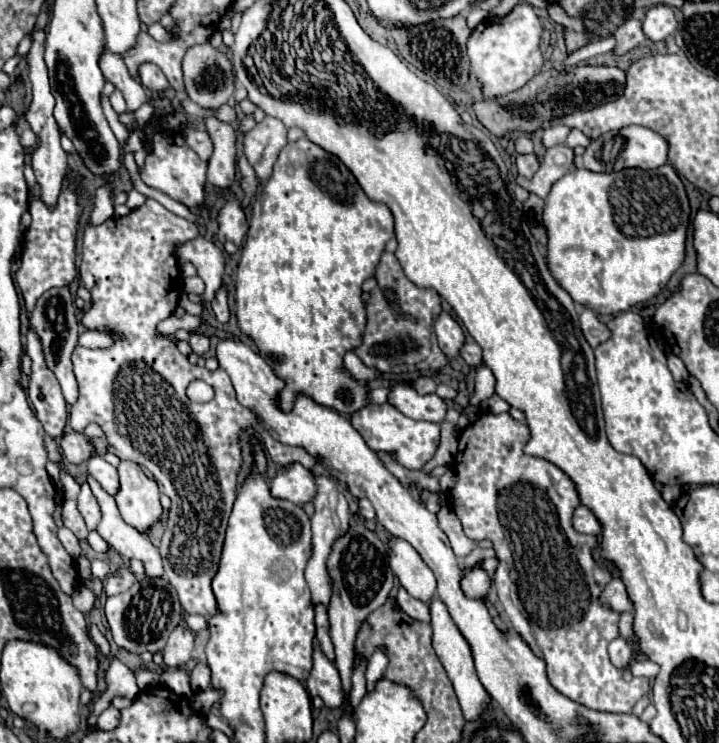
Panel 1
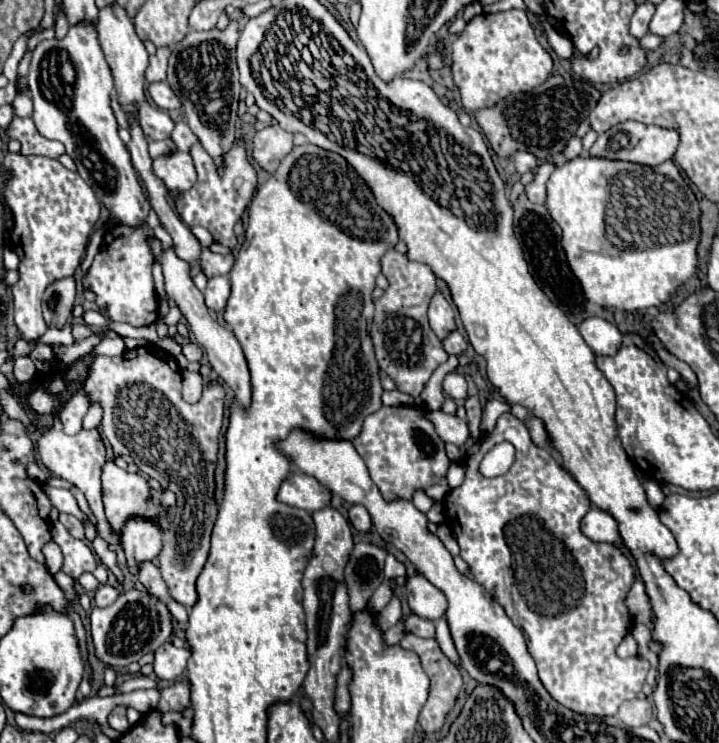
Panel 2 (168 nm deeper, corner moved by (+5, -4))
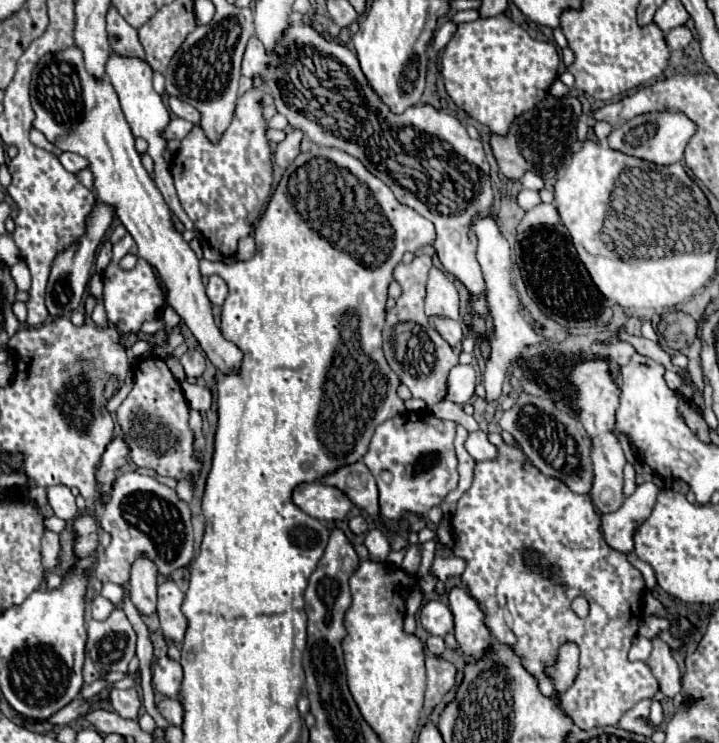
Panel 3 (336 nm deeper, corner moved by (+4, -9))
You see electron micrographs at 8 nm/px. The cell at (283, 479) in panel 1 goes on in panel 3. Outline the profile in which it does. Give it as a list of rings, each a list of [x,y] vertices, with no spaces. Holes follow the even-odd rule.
[[[302,483],[294,489],[292,501],[310,517],[320,521],[344,519],[352,507],[350,499],[336,487],[322,483]]]

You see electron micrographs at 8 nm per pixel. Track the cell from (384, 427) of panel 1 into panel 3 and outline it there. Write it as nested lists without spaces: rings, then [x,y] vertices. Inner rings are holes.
[[[404,413],[398,417],[392,417],[376,427],[376,433],[368,445],[368,453],[364,455],[364,465],[370,469],[370,473],[376,477],[378,491],[380,491],[380,513],[384,519],[400,519],[404,511],[412,511],[418,515],[426,515],[430,507],[440,505],[440,501],[458,485],[458,471],[456,471],[456,453],[454,453],[454,423],[442,421],[430,413]],[[382,469],[390,471],[392,477],[382,479]]]

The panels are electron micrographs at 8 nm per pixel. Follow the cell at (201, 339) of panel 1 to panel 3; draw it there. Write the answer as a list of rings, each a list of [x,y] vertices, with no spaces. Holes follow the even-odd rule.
[[[188,349],[182,357],[180,357],[180,363],[186,371],[186,375],[192,375],[192,377],[200,377],[202,371],[204,371],[204,363],[206,363],[206,357],[200,349]]]

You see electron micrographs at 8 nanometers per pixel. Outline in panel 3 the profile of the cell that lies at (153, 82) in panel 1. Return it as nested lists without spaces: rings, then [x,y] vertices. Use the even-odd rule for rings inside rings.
[[[168,97],[168,107],[170,107],[170,111],[172,111],[174,115],[178,115],[178,117],[182,117],[182,119],[186,119],[186,121],[198,123],[198,119],[200,119],[198,111],[196,111],[194,107],[190,107],[188,103],[180,101],[178,97]]]

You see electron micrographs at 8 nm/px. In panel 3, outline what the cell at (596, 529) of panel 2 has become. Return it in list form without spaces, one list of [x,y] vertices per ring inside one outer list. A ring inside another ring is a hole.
[[[652,481],[640,483],[618,511],[604,513],[600,517],[600,533],[612,549],[622,553],[630,553],[634,549],[632,533],[650,515],[660,491],[662,489]]]

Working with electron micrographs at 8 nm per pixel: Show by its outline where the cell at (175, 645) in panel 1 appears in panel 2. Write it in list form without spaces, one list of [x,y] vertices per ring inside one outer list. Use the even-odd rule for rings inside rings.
[[[165,642],[155,650],[155,676],[159,680],[177,680],[185,672],[187,660],[189,660],[189,650],[187,648],[175,648],[171,642]]]

